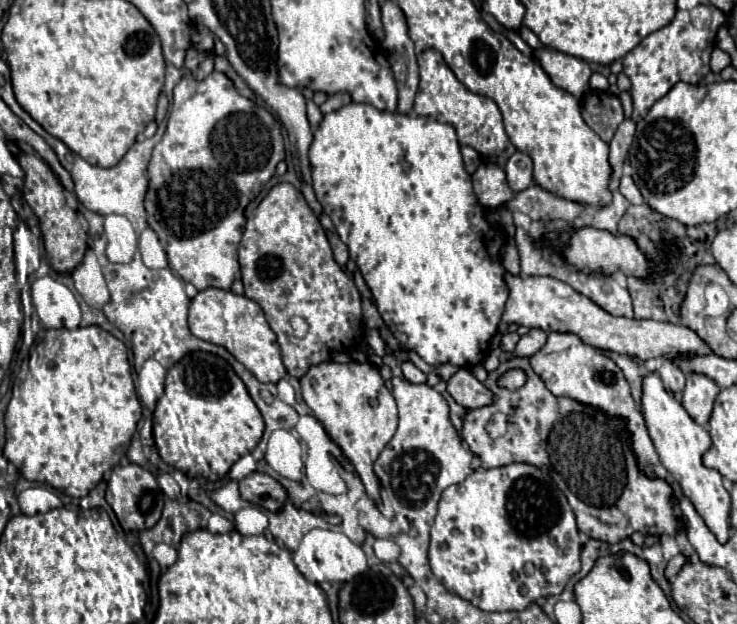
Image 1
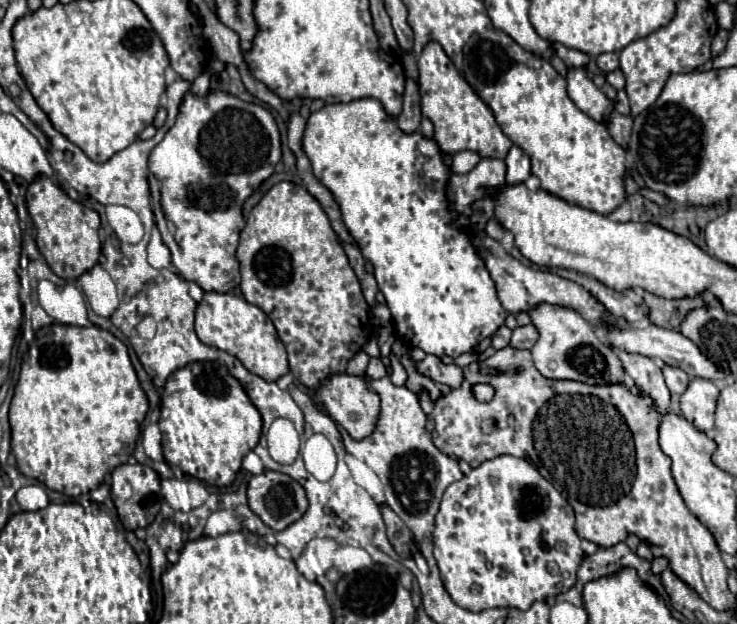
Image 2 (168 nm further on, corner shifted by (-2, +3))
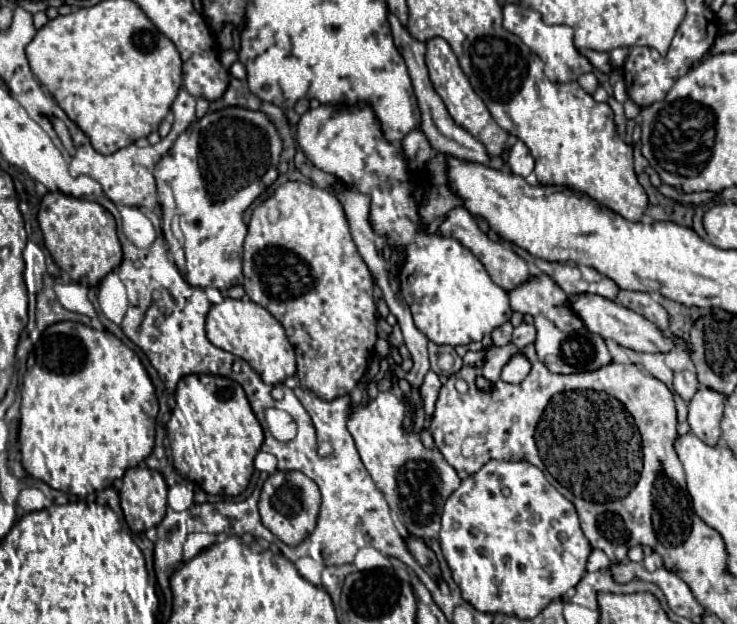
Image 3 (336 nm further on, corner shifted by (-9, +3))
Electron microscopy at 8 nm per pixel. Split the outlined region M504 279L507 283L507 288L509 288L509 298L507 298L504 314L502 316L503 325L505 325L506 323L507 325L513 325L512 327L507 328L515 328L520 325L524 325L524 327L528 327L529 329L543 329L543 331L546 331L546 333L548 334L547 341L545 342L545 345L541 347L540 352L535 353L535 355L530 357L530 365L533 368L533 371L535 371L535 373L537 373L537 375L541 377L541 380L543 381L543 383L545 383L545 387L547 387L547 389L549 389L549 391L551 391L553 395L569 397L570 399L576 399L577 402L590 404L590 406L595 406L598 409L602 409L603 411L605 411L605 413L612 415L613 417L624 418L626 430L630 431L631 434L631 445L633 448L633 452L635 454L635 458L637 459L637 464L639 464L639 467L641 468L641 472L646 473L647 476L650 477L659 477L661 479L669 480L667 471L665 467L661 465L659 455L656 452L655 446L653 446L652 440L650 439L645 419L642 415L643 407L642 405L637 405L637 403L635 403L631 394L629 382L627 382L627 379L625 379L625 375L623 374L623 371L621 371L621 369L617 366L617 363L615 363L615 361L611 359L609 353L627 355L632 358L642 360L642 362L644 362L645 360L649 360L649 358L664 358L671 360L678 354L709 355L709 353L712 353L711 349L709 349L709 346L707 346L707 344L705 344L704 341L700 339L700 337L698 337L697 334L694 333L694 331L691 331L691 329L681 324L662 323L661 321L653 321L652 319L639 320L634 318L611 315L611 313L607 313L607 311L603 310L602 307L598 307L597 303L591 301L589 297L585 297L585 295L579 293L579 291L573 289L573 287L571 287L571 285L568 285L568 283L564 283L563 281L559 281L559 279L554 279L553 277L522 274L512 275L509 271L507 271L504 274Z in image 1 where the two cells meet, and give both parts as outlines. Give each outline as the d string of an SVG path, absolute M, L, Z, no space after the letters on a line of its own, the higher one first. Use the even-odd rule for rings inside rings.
M509 271L505 272L504 279L507 283L507 288L509 288L509 298L507 298L507 302L505 305L504 314L502 316L502 323L505 325L513 325L512 327L507 328L515 328L520 325L524 325L524 327L531 328L538 328L543 329L543 331L546 331L547 334L549 334L551 331L560 331L560 333L564 332L570 332L573 334L576 334L578 337L581 338L581 341L587 345L592 345L592 347L596 347L596 349L600 349L604 353L614 353L614 354L622 354L627 355L632 358L637 358L638 360L642 360L644 362L645 360L649 360L649 358L664 358L671 360L673 357L676 357L676 355L709 355L709 353L712 353L711 349L709 349L709 346L704 343L700 337L697 336L697 334L694 333L694 331L691 331L691 329L685 327L681 324L674 324L674 323L662 323L661 321L653 321L652 319L634 319L634 318L627 318L627 317L620 317L620 316L614 316L611 315L611 313L607 313L607 311L603 310L602 307L598 307L597 303L594 303L594 301L591 301L589 297L585 297L582 293L579 293L579 291L576 291L571 287L571 285L568 285L568 283L564 283L563 281L559 281L559 279L554 279L553 277L548 276L534 276L534 275L512 275Z
M551 331L540 352L530 357L530 365L553 395L576 399L577 402L602 409L613 417L624 418L626 430L631 434L631 445L641 472L650 477L669 480L667 471L661 465L659 455L650 439L642 415L643 407L635 403L629 382L609 353L604 353L592 345L583 343L576 334Z

